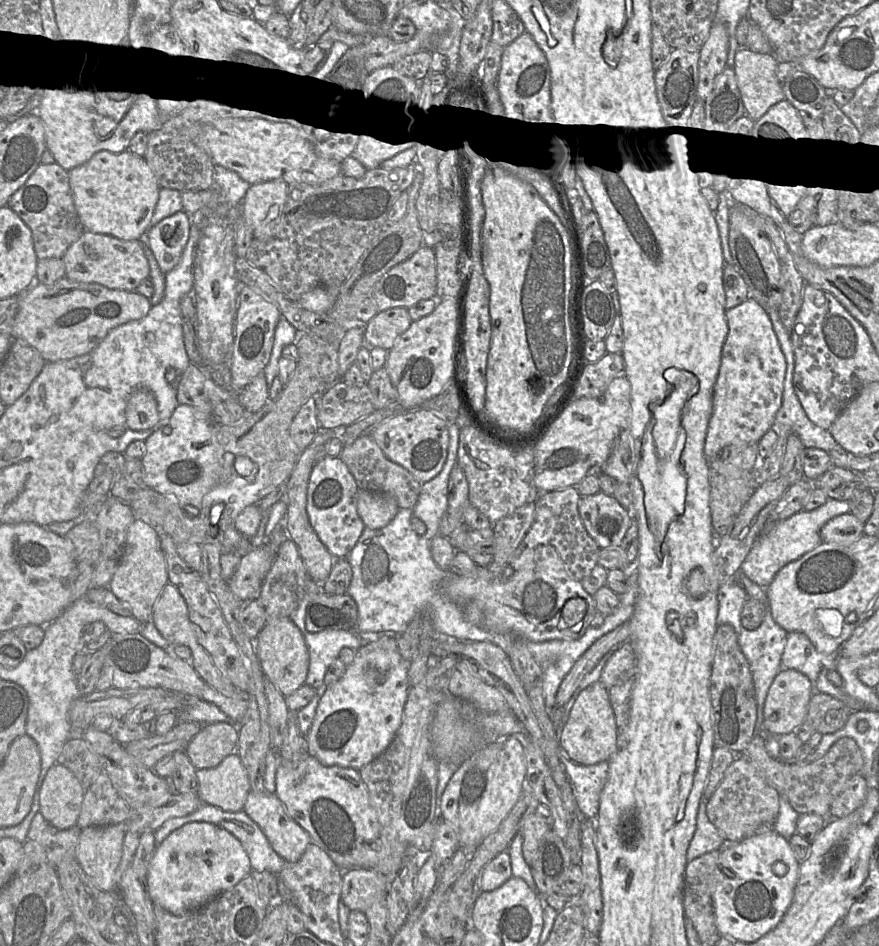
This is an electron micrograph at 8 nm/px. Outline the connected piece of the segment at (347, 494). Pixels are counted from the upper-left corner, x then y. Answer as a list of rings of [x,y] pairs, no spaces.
[[[326,455],[312,468],[307,490],[310,523],[335,560],[346,558],[358,542],[365,526],[356,506],[359,486],[340,457]]]

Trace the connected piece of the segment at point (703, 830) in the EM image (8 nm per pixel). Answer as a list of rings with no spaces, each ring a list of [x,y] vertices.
[[[700,800],[697,812],[696,829],[687,850],[687,861],[725,846],[722,833],[709,821],[706,813],[706,800]]]

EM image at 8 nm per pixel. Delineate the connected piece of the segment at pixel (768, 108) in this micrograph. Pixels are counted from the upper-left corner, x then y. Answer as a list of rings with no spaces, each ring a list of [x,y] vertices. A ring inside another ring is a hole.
[[[739,48],[734,60],[734,71],[742,100],[748,111],[750,120],[754,122],[767,121],[780,102],[786,100],[782,84],[777,77],[779,62],[773,55],[754,52],[748,48]]]

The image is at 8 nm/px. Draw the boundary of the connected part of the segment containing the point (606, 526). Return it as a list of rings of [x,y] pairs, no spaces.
[[[602,491],[594,495],[581,496],[579,514],[588,534],[600,549],[619,548],[632,522],[632,512],[624,508],[613,495]]]

